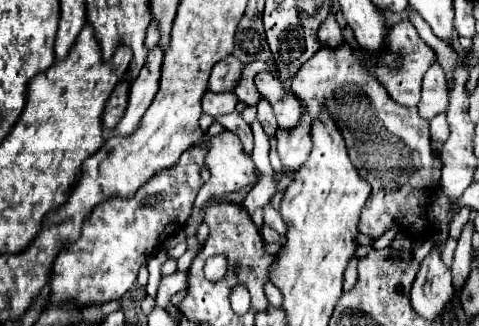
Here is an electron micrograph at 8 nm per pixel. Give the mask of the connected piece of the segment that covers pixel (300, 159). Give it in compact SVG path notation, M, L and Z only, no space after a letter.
M302 107L302 125L298 125L298 129L290 129L290 133L286 133L286 129L278 127L278 133L276 133L278 155L286 169L296 171L298 167L304 165L310 153L310 145L312 145L310 123L312 123L312 117L310 113L306 113L306 107Z

